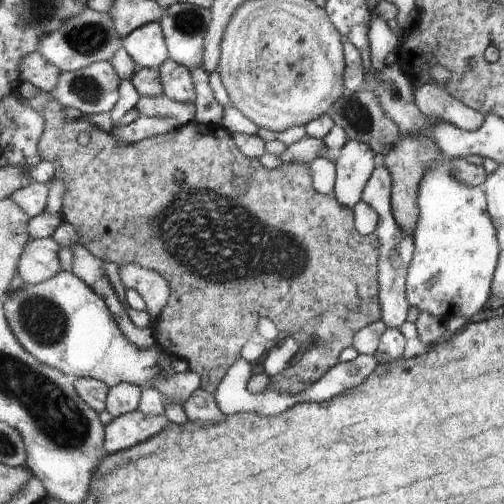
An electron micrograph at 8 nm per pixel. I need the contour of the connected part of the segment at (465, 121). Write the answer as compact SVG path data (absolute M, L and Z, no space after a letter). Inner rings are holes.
M422 84L413 94L414 104L424 116L436 116L468 132L476 132L484 126L485 116L468 108L460 100L434 84Z

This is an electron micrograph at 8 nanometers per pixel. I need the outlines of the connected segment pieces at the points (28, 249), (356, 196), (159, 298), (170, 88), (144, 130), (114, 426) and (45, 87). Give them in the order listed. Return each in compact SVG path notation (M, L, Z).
M52 237L32 239L25 244L18 259L18 274L20 278L31 285L46 282L62 272L58 252L60 246Z
M350 140L337 152L333 192L337 202L353 209L362 201L362 192L374 172L376 154L366 143Z
M136 264L120 265L120 280L124 288L136 290L147 304L147 313L151 318L150 328L160 318L160 312L166 308L170 298L170 287L157 272L136 266Z
M171 58L157 68L164 93L176 102L186 102L196 106L196 90L190 70Z
M138 117L127 126L116 126L111 133L122 142L134 144L151 136L166 134L178 127L172 118Z
M140 411L113 418L104 427L104 452L114 454L128 450L156 436L168 424L169 420L164 415L148 416Z
M38 53L24 56L18 70L20 70L22 83L30 82L30 84L34 84L36 88L49 95L54 92L54 88L58 84L58 76L62 72L57 66L48 62L44 56Z

